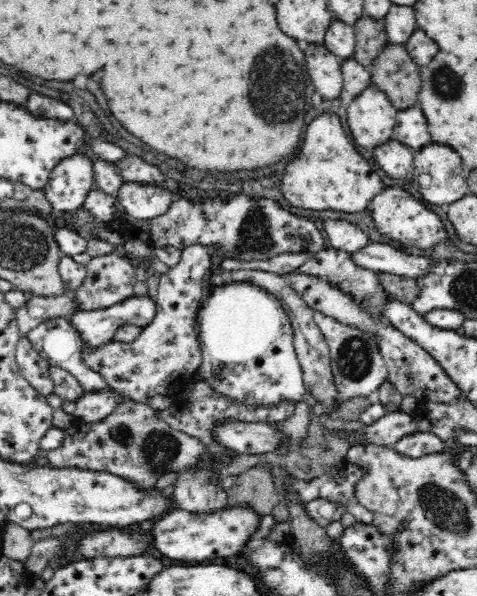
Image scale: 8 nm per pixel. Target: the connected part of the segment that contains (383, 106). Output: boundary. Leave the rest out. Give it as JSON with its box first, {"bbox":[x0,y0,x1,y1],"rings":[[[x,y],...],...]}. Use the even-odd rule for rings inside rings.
{"bbox":[347,86,396,150],"rings":[[[369,86],[347,106],[347,131],[354,144],[369,150],[389,142],[396,125],[396,109],[389,97],[375,86]]]}

